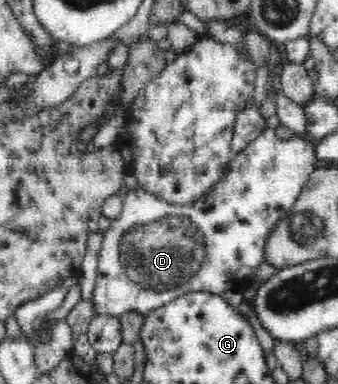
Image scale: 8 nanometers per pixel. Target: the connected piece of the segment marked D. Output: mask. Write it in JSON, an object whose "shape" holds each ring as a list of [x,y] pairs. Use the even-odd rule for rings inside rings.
{"shape":[[[266,128],[265,131],[252,143],[244,149],[244,151],[233,154],[232,159],[226,172],[222,174],[222,179],[216,182],[216,185],[205,193],[201,202],[192,202],[191,204],[176,205],[163,199],[157,195],[148,193],[141,188],[134,191],[128,191],[123,197],[122,214],[111,221],[110,228],[104,233],[101,250],[99,252],[99,262],[97,264],[97,276],[95,280],[95,288],[93,290],[93,313],[94,315],[112,315],[120,316],[124,312],[138,312],[143,316],[148,315],[150,311],[158,307],[186,295],[192,291],[209,291],[214,295],[224,295],[226,291],[241,291],[248,287],[249,283],[256,277],[256,269],[266,263],[265,245],[266,239],[270,236],[270,232],[275,231],[278,223],[285,219],[292,211],[292,205],[296,203],[298,195],[306,185],[306,181],[310,174],[317,169],[318,158],[316,158],[315,141],[309,138],[294,137],[290,139],[278,139],[275,131]]]}

